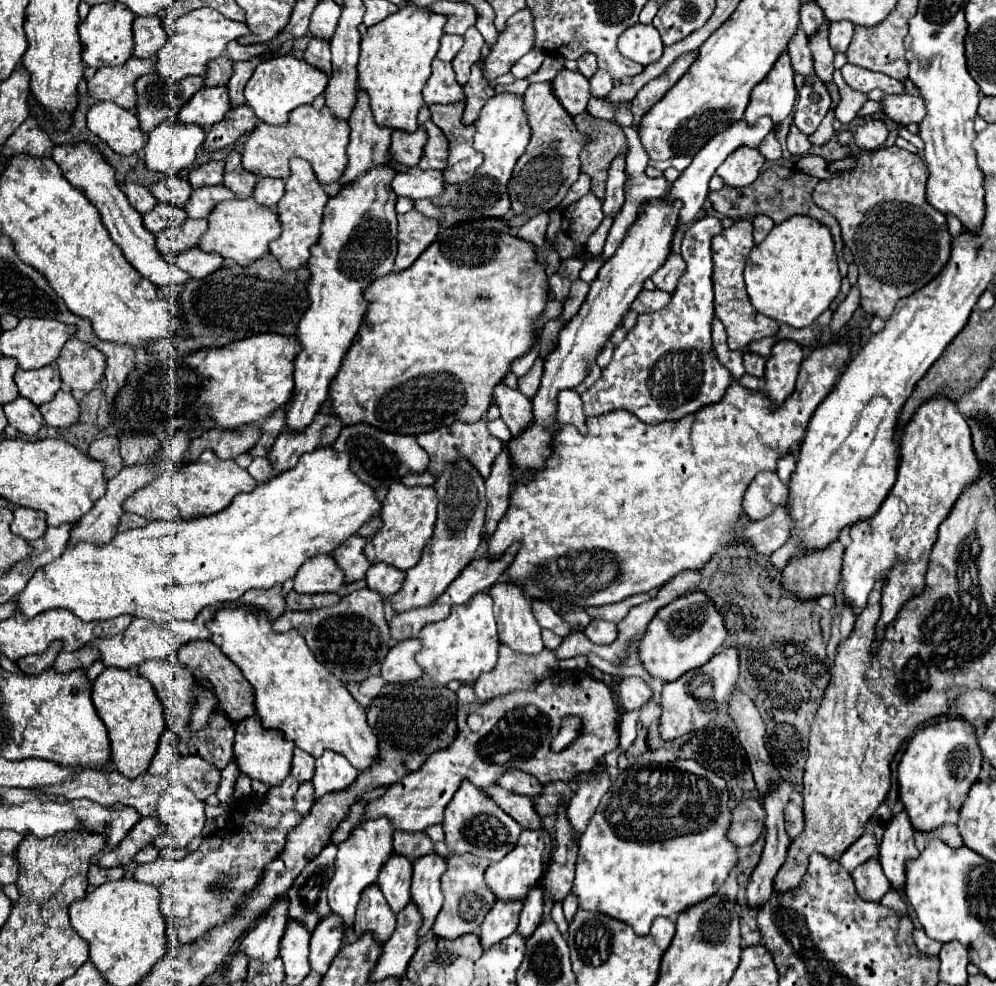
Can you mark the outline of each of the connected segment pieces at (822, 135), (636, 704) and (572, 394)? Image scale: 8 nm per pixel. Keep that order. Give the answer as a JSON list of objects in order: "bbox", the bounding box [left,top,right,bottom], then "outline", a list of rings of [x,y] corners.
[{"bbox":[808,111,834,145],"outline":[[[828,111],[828,115],[824,117],[824,121],[820,123],[820,127],[816,129],[816,133],[812,133],[808,139],[812,145],[824,145],[826,141],[832,139],[834,129],[832,129],[832,121],[834,121],[834,111]]]},{"bbox":[618,677,652,711],"outline":[[[624,677],[624,679],[620,681],[618,695],[620,695],[622,705],[624,705],[628,711],[636,711],[636,709],[640,709],[646,701],[650,701],[652,689],[650,689],[648,683],[646,683],[644,679],[640,679],[640,677]]]},{"bbox":[556,389,586,433],"outline":[[[564,389],[558,397],[558,409],[556,409],[556,421],[560,425],[570,423],[574,425],[580,433],[586,433],[586,415],[582,413],[582,399],[574,389]]]}]

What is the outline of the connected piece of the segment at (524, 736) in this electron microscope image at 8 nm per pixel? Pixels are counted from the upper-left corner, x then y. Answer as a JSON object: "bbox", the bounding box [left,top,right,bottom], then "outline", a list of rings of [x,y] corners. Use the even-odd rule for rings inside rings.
{"bbox":[356,669,618,831],"outline":[[[580,669],[558,671],[544,679],[534,691],[508,693],[488,703],[480,703],[472,687],[462,685],[458,689],[458,735],[452,745],[444,751],[432,753],[416,773],[410,773],[396,785],[390,785],[380,799],[370,801],[356,825],[376,817],[388,817],[394,831],[424,831],[426,827],[442,821],[444,809],[462,781],[472,781],[476,787],[492,785],[506,769],[530,773],[540,783],[576,783],[580,773],[588,773],[606,753],[616,749],[618,737],[614,725],[616,709],[610,689]],[[472,713],[482,717],[482,725],[478,729],[470,729],[466,723]],[[564,715],[578,715],[584,727],[568,749],[554,753],[550,749],[550,741],[556,737]]]}

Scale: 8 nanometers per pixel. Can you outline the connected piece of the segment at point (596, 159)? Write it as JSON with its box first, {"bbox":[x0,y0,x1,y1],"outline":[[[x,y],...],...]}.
{"bbox":[574,113,628,199],"outline":[[[588,113],[576,115],[574,125],[588,137],[588,145],[584,145],[584,153],[580,153],[580,163],[582,171],[592,177],[592,193],[602,199],[610,161],[628,149],[626,135],[618,125],[594,119]]]}

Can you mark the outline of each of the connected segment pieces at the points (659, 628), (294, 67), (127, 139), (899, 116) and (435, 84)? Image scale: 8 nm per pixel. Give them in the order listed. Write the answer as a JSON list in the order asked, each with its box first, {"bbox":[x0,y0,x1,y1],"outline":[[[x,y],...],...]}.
[{"bbox":[638,591,728,683],"outline":[[[696,591],[678,597],[660,609],[660,613],[656,613],[640,641],[638,657],[652,677],[660,679],[662,683],[670,683],[680,679],[686,671],[708,663],[708,659],[712,659],[714,653],[722,647],[726,637],[728,631],[722,623],[722,615],[704,593]]]},{"bbox":[244,53,328,125],"outline":[[[286,53],[260,63],[250,81],[246,83],[244,95],[246,95],[246,105],[254,109],[260,121],[268,125],[286,125],[290,111],[300,105],[312,103],[320,93],[324,93],[326,85],[328,85],[328,75],[324,71]]]},{"bbox":[86,103,144,155],"outline":[[[94,103],[86,113],[86,127],[120,155],[142,149],[144,133],[138,127],[138,117],[116,103]]]},{"bbox":[880,93,926,125],"outline":[[[902,93],[902,95],[884,95],[880,101],[882,113],[892,119],[898,125],[910,125],[910,123],[920,123],[922,117],[926,115],[924,101],[918,95]]]},{"bbox":[422,59,464,105],"outline":[[[440,59],[432,61],[432,75],[422,89],[422,97],[426,105],[434,105],[434,103],[446,105],[446,103],[464,101],[464,91],[456,81],[450,63],[444,63]]]}]

